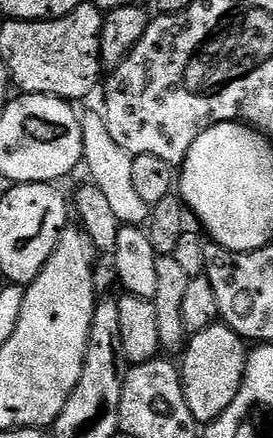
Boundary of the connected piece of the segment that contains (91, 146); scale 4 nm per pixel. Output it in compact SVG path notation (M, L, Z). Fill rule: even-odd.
M91 111L80 118L81 141L83 142L83 163L89 174L90 182L95 184L105 198L109 200L109 206L113 209L120 225L143 225L149 219L149 205L141 201L133 186L133 157L109 133L109 125L102 114Z

